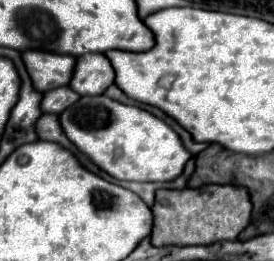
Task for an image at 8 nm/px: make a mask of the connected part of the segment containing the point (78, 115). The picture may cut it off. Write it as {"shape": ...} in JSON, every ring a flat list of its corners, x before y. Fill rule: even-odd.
{"shape":[[106,95,80,97,74,107,68,107,58,117,66,137,94,165,120,181,172,181,192,157,180,137,158,117,144,109,122,105]]}

